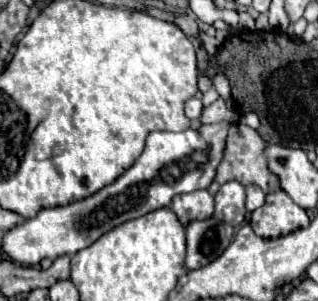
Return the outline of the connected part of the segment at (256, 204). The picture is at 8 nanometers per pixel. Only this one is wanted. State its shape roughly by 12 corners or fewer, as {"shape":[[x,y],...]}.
{"shape":[[246,186],[246,210],[254,212],[264,204],[264,192]]}

